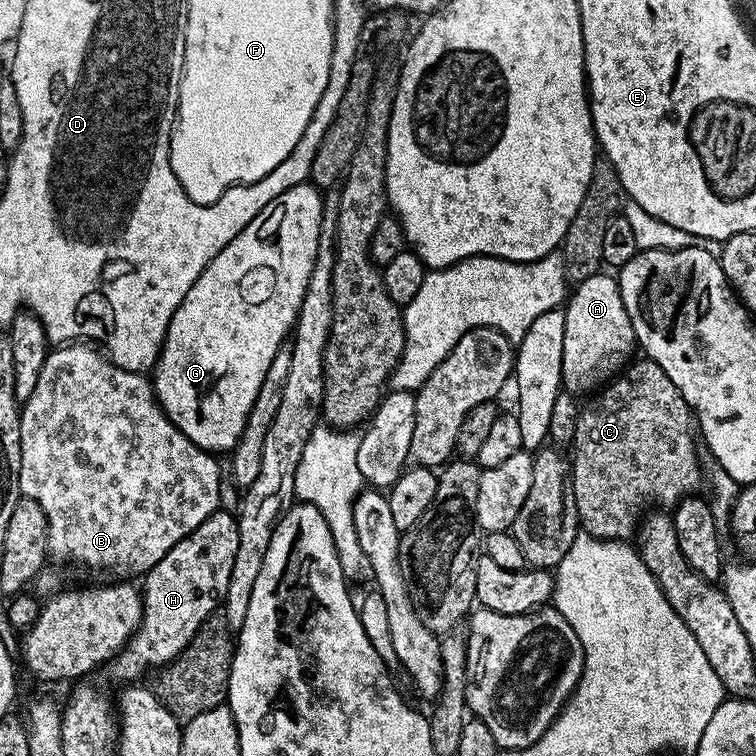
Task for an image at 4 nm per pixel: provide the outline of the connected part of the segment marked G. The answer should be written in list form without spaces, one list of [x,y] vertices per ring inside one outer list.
[[[305,182],[286,190],[282,194],[278,194],[278,198],[271,200],[244,227],[242,234],[238,234],[238,238],[234,238],[234,242],[230,242],[225,246],[204,267],[202,274],[194,282],[194,286],[190,286],[186,298],[182,298],[178,310],[173,314],[168,332],[164,336],[164,347],[160,350],[160,356],[156,360],[155,368],[151,369],[150,372],[152,389],[156,392],[156,401],[159,402],[161,410],[170,418],[170,422],[174,422],[174,426],[178,426],[178,430],[182,430],[182,434],[186,434],[186,438],[190,438],[190,442],[194,442],[194,446],[204,449],[205,452],[213,454],[221,454],[220,452],[224,452],[222,454],[231,453],[233,446],[242,438],[242,430],[246,426],[250,406],[254,406],[254,398],[258,398],[262,378],[266,378],[266,370],[270,370],[270,362],[274,362],[274,354],[278,354],[281,344],[285,343],[286,337],[293,331],[296,315],[302,306],[304,291],[312,273],[312,267],[316,264],[316,251],[320,241],[320,227],[322,226],[323,217],[324,202],[322,192],[315,184]]]

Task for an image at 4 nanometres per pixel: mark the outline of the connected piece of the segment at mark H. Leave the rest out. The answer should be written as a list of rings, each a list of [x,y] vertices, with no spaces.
[[[218,510],[202,526],[198,526],[186,538],[177,544],[143,577],[142,595],[144,597],[144,613],[135,634],[128,644],[110,661],[112,676],[124,682],[136,682],[139,676],[148,671],[159,670],[169,664],[198,634],[202,622],[208,615],[221,607],[222,597],[226,594],[226,586],[230,586],[230,570],[234,570],[234,554],[238,554],[238,526],[233,513]]]

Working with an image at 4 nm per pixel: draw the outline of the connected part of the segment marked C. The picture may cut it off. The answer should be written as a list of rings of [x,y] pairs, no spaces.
[[[647,358],[638,360],[629,363],[599,395],[592,398],[597,400],[579,409],[578,426],[570,445],[570,491],[576,503],[578,524],[587,535],[597,536],[599,540],[631,541],[637,535],[645,509],[668,506],[664,504],[675,506],[684,497],[693,495],[699,489],[696,487],[702,484],[694,416],[688,403],[682,398],[678,386],[670,382],[662,366]]]

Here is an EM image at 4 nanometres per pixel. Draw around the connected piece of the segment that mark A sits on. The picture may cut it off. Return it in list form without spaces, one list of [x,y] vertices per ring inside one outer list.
[[[597,274],[579,281],[566,300],[566,328],[562,353],[563,387],[573,394],[592,391],[595,393],[601,386],[607,385],[633,359],[632,351],[637,351],[638,348],[630,314],[626,314],[626,305],[622,302],[620,281],[615,275],[604,275]]]

